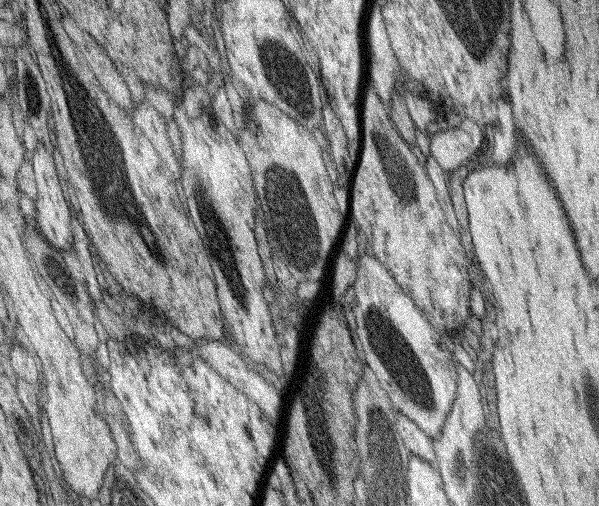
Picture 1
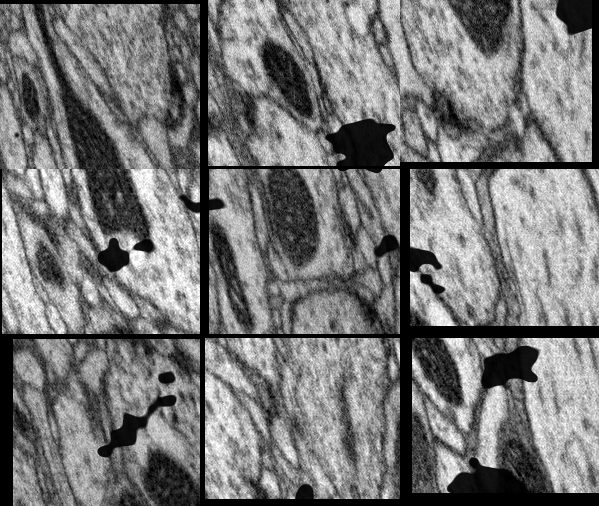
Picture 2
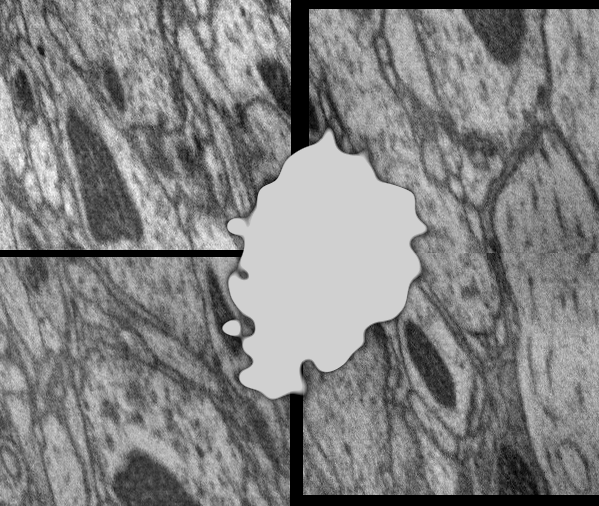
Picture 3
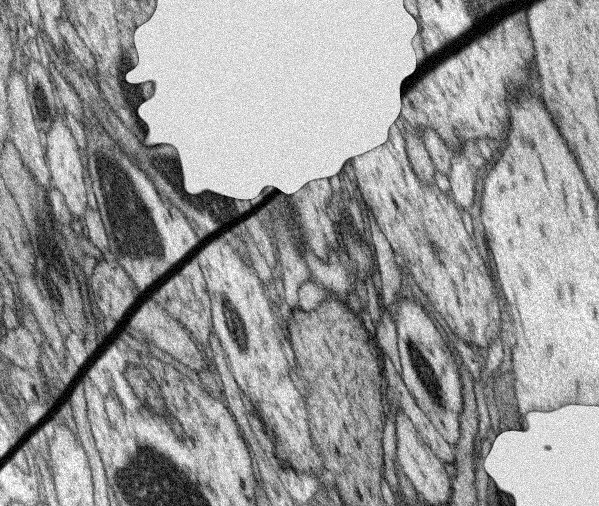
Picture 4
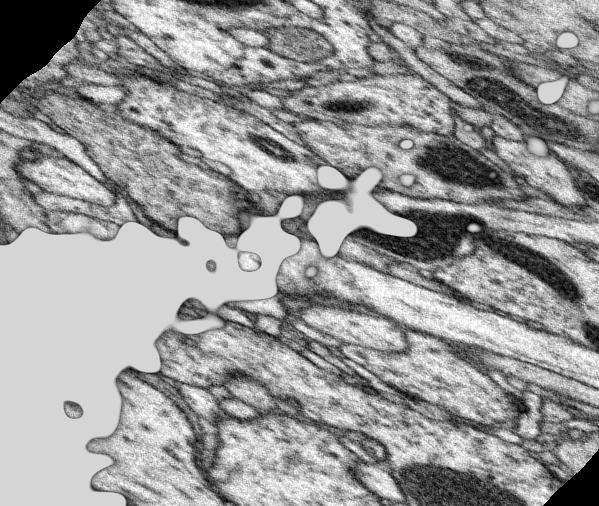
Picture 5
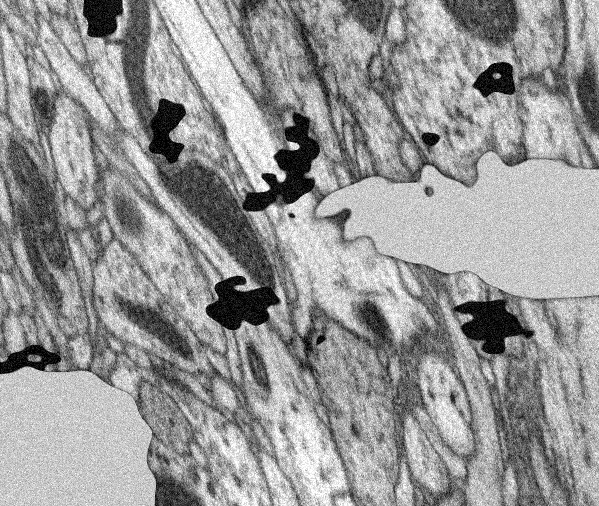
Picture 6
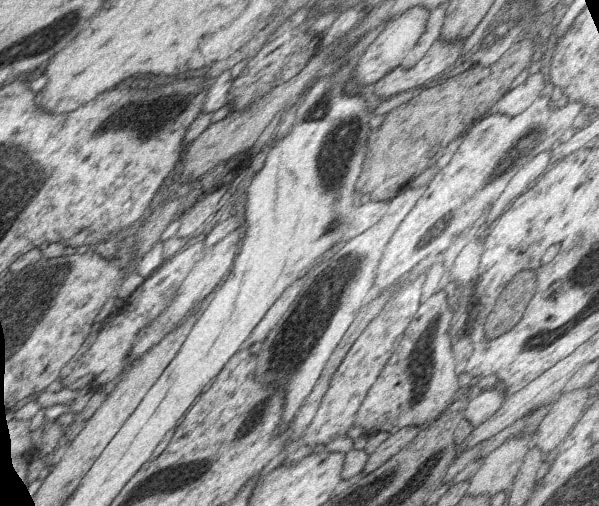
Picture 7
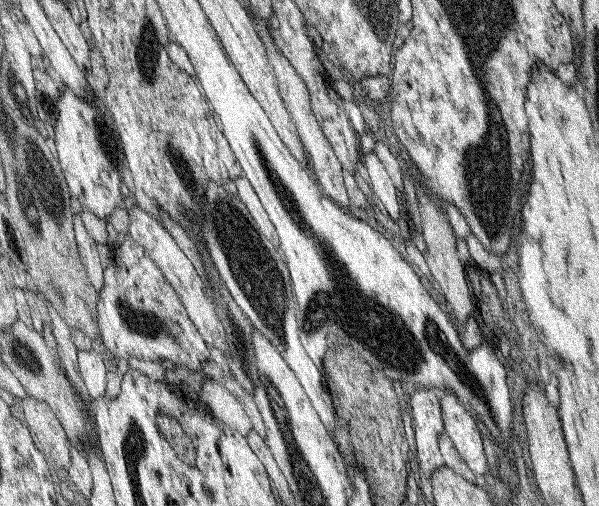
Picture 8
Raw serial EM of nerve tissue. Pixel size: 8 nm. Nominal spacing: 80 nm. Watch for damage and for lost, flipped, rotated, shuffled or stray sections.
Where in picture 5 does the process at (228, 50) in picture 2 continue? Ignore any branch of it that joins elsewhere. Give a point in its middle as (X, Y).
(433, 372)

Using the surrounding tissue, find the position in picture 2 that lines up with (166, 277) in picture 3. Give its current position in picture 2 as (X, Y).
(178, 269)

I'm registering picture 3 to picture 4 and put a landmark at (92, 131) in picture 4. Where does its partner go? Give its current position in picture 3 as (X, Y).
(76, 120)

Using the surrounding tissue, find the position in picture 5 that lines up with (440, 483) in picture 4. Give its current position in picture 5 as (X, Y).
(33, 175)

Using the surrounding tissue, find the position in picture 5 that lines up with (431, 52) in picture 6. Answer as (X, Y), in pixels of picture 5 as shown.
(336, 490)

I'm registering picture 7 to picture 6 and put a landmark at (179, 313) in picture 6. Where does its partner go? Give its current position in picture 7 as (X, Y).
(402, 340)

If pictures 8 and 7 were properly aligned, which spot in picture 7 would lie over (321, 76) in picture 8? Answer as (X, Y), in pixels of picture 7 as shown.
(128, 302)

